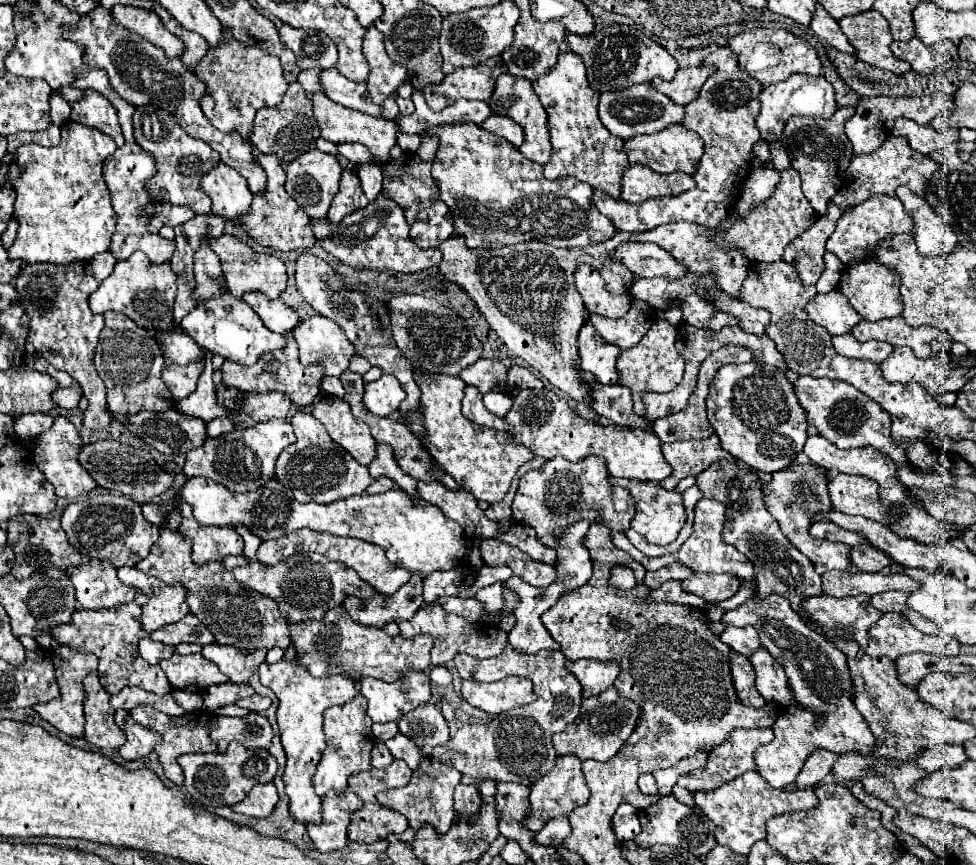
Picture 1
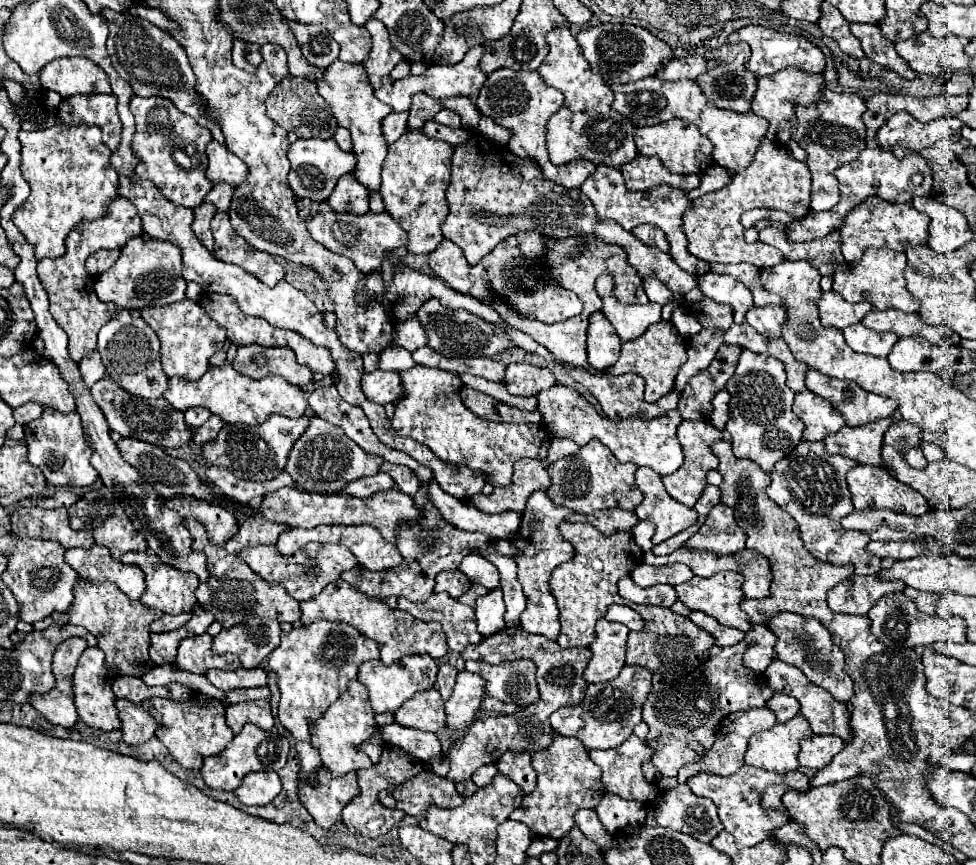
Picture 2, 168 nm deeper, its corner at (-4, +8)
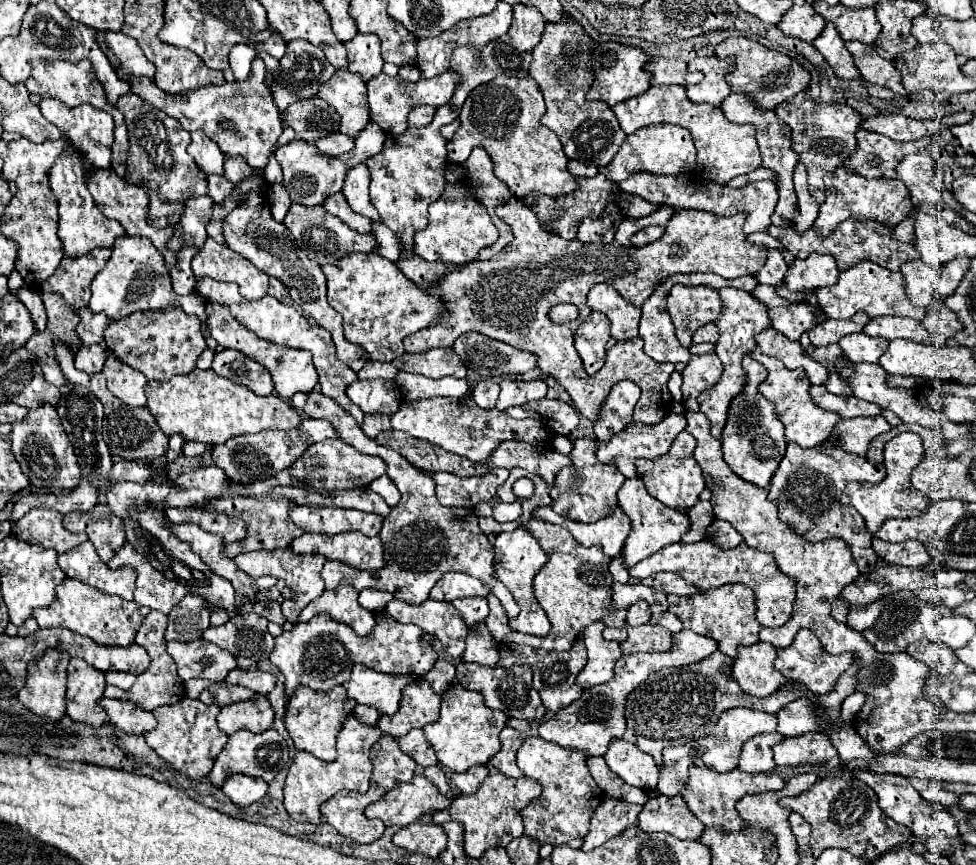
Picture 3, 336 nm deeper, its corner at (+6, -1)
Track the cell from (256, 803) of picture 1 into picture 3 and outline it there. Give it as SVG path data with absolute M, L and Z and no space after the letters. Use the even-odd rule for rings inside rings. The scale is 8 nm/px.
M234 774L234 776L226 778L222 790L236 806L250 806L266 794L268 784L262 778L250 778L246 774Z

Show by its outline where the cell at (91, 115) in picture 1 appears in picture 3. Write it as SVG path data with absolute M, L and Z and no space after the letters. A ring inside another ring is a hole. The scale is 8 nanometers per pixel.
M42 98L40 110L42 110L46 120L50 120L54 126L58 126L60 132L64 132L70 140L74 140L74 146L88 158L88 162L92 166L96 166L96 168L110 166L110 146L114 142L114 120L108 112L96 110L90 104L68 108L66 104L62 104L54 98Z

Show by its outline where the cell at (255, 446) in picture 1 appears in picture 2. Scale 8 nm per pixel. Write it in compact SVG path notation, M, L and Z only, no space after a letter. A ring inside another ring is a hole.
M272 415L262 425L256 425L256 427L250 427L250 425L224 425L220 429L218 437L214 441L204 443L200 449L202 449L202 457L210 465L224 467L240 479L266 481L266 479L278 477L284 471L286 457L288 457L294 441L304 433L306 427L308 427L308 417L306 415L302 415L298 419Z

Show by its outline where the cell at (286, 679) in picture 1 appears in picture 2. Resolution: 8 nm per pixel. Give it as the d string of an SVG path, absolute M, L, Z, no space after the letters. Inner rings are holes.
M314 621L308 627L294 627L290 633L282 633L282 643L278 649L274 649L268 655L268 665L272 669L272 673L278 677L278 687L280 687L280 705L278 705L278 719L280 723L290 731L290 735L296 739L296 751L300 757L300 771L306 775L310 785L316 785L316 773L322 767L318 749L312 745L312 727L316 723L316 719L320 719L324 715L324 711L328 709L328 705L332 705L332 701L336 701L340 697L340 693L344 693L344 689L348 689L348 683L358 679L358 669L364 661L370 659L378 659L380 651L378 645L366 637L362 637L356 629L352 629L350 625L342 625L342 623L330 623L330 621Z

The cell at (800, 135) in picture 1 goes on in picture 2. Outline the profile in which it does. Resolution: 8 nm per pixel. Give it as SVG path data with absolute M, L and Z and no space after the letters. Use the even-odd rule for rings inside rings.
M826 89L824 99L810 107L796 105L796 127L792 129L792 139L806 151L806 165L812 173L812 211L828 211L838 203L838 181L834 171L858 157L858 153L866 147L866 127L862 115L866 111L866 103L858 95L844 95Z

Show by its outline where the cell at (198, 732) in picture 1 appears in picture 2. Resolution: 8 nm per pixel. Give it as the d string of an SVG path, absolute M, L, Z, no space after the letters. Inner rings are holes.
M200 693L192 695L184 703L176 703L170 699L160 699L152 697L142 701L144 711L148 711L156 721L156 737L166 745L170 755L184 767L184 769L200 769L202 757L206 755L216 755L220 753L230 741L232 741L232 731L224 721L224 707L210 697L204 697Z

